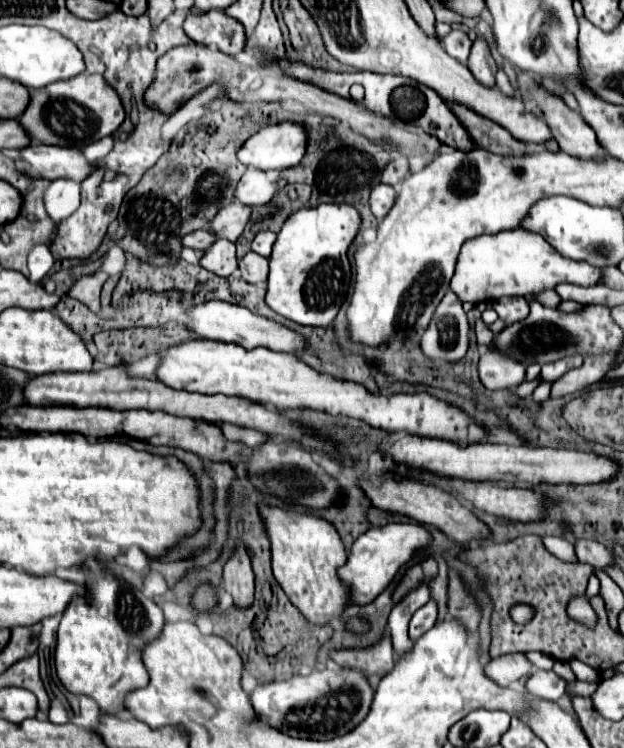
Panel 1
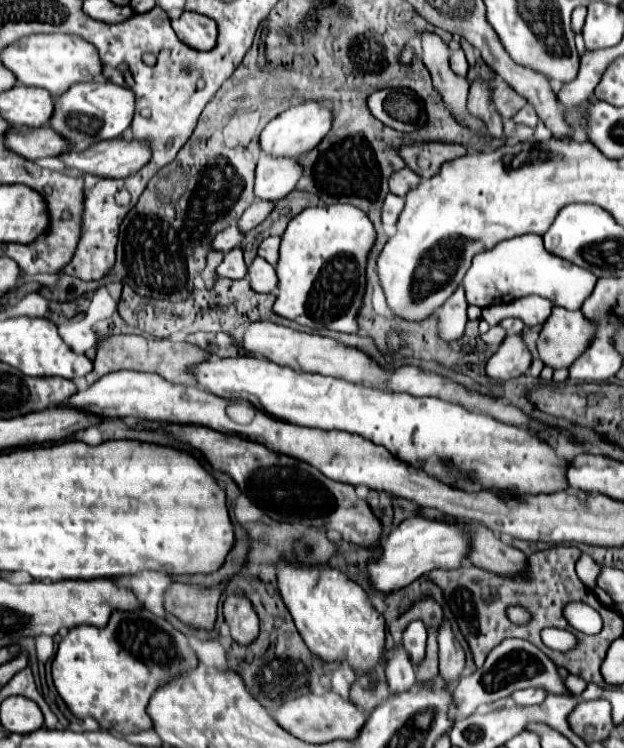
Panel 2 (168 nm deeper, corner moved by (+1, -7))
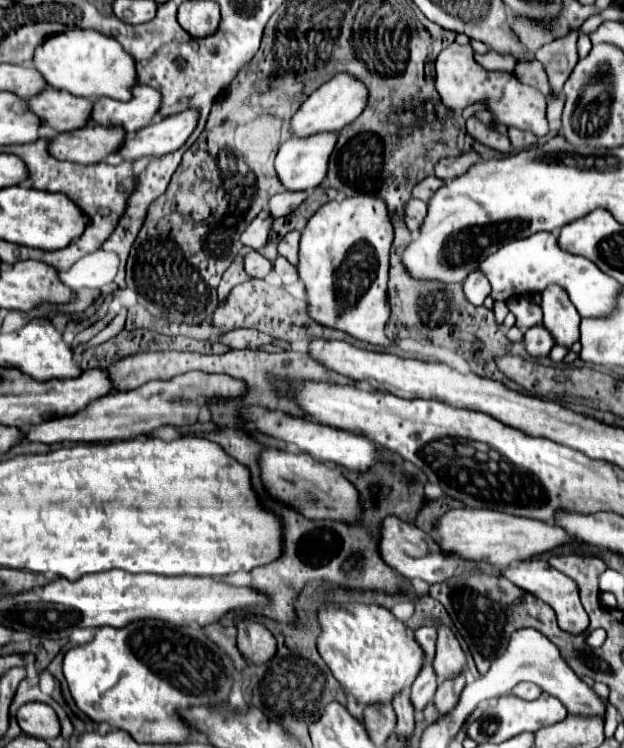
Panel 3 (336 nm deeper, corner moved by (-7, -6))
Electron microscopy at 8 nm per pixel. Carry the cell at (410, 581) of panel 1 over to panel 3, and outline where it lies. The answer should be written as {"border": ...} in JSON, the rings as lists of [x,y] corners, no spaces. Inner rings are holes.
{"border":[[[438,620],[432,624],[438,630],[438,640],[436,640],[436,656],[434,656],[434,672],[438,676],[438,682],[448,680],[448,676],[458,676],[460,672],[466,672],[466,656],[452,634],[450,628],[440,624]]]}

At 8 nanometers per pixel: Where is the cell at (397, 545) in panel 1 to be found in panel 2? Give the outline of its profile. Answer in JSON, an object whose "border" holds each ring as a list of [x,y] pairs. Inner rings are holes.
{"border":[[[424,517],[404,519],[398,527],[390,531],[390,535],[382,541],[378,557],[368,559],[366,573],[370,585],[378,593],[394,593],[418,577],[434,571],[434,569],[456,569],[468,553],[468,535],[460,525],[446,525],[444,521],[432,521]]]}

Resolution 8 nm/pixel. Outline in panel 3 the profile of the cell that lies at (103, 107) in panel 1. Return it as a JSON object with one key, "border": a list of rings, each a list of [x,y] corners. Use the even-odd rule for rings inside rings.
{"border":[[[138,84],[132,88],[132,94],[134,98],[128,102],[112,98],[94,100],[90,120],[100,126],[120,126],[126,132],[136,132],[148,126],[160,110],[160,92],[156,92],[156,88]]]}

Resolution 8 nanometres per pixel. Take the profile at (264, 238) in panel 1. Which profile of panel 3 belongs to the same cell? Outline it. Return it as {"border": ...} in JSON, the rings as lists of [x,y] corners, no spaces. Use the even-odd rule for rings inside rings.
{"border":[[[288,232],[282,242],[278,244],[280,256],[288,258],[292,264],[298,264],[298,244],[300,244],[300,232]]]}

